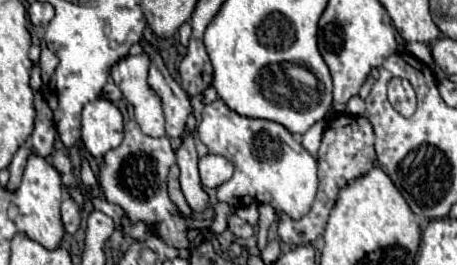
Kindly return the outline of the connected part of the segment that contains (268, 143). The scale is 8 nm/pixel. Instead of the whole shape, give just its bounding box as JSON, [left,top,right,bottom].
[197,99,317,219]

